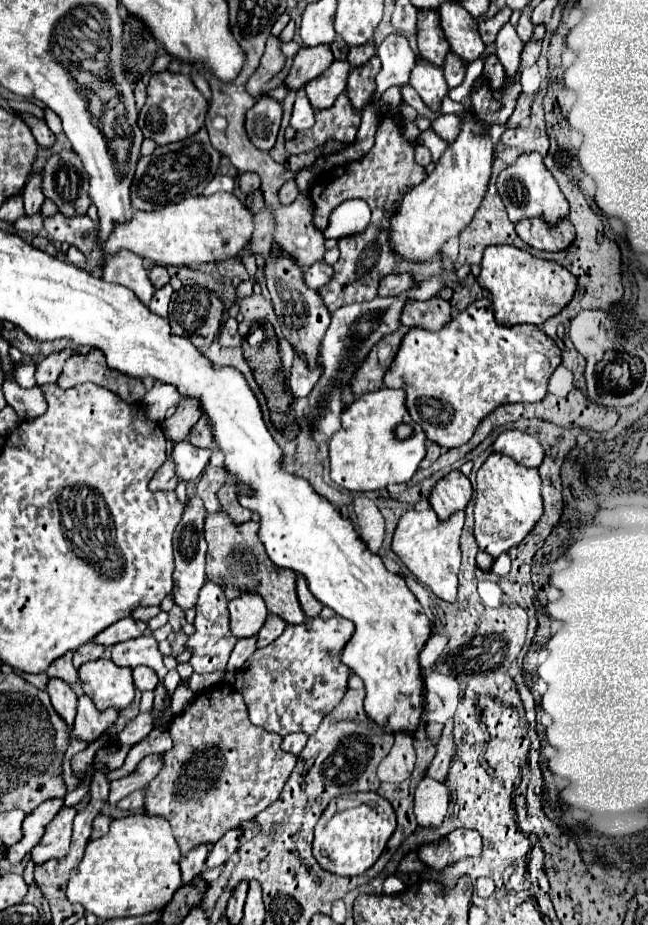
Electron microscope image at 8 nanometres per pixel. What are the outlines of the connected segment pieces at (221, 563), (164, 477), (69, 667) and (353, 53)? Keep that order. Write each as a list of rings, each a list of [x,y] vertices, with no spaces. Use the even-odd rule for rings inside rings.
[[[223,511],[211,513],[205,517],[205,539],[207,539],[207,581],[219,585],[227,599],[235,599],[243,593],[257,593],[263,597],[267,611],[271,615],[281,617],[289,625],[303,625],[307,621],[297,593],[295,593],[295,571],[281,569],[273,565],[265,553],[263,543],[257,537],[259,533],[259,517],[255,515],[251,521],[243,525],[235,525],[229,515]]]
[[[171,457],[165,459],[165,463],[159,467],[159,471],[155,473],[155,477],[149,483],[149,489],[163,489],[163,491],[171,491],[175,489],[175,485],[179,483],[179,477],[175,473],[175,463]]]
[[[67,653],[65,657],[61,657],[61,661],[55,661],[49,669],[47,669],[47,675],[49,677],[55,677],[55,679],[61,679],[65,683],[75,683],[79,679],[79,673],[77,669],[73,667],[73,653]]]
[[[373,43],[359,45],[359,47],[351,47],[349,49],[347,61],[351,63],[351,67],[359,67],[359,65],[365,65],[373,55],[375,55],[375,45]]]

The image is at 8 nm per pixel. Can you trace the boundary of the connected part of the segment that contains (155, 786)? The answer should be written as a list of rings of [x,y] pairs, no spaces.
[[[225,683],[213,685],[211,689],[197,695],[193,705],[171,719],[169,733],[173,737],[173,749],[163,755],[165,765],[147,787],[149,793],[145,811],[147,815],[165,817],[171,823],[173,835],[183,855],[193,849],[193,845],[219,841],[229,829],[241,827],[243,821],[249,821],[259,811],[267,809],[267,805],[277,801],[297,763],[297,757],[281,751],[281,737],[277,733],[269,733],[249,721],[249,711],[243,703],[243,697],[235,691],[235,687]]]

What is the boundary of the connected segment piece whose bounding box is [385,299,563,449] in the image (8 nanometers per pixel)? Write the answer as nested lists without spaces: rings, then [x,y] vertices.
[[[481,299],[481,301],[471,303],[471,305],[469,305],[463,313],[459,313],[457,317],[453,317],[453,321],[447,325],[447,329],[443,329],[443,331],[439,331],[439,333],[429,333],[429,331],[423,331],[423,329],[409,329],[409,333],[405,335],[405,339],[403,339],[403,343],[401,343],[397,355],[395,355],[393,365],[391,365],[389,371],[385,373],[385,387],[389,387],[389,389],[405,389],[405,391],[407,391],[407,409],[409,409],[413,421],[423,427],[427,439],[429,439],[431,443],[437,443],[441,449],[455,449],[455,447],[465,445],[465,443],[473,437],[477,425],[479,425],[491,411],[495,411],[497,407],[501,407],[501,405],[505,405],[505,403],[537,403],[537,401],[541,401],[541,399],[547,395],[547,381],[549,381],[549,377],[553,375],[553,371],[561,365],[561,361],[563,361],[561,349],[559,349],[557,343],[555,343],[551,337],[547,337],[539,327],[535,327],[535,325],[503,327],[503,325],[499,325],[499,323],[495,321],[491,303],[489,303],[487,299]]]

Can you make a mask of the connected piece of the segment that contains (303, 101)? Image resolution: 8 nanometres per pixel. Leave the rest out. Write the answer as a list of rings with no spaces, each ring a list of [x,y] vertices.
[[[299,95],[295,99],[295,107],[293,107],[293,117],[291,117],[291,127],[295,131],[305,131],[313,125],[313,107],[309,105],[309,99],[305,95]]]

